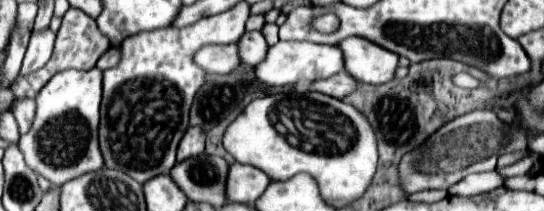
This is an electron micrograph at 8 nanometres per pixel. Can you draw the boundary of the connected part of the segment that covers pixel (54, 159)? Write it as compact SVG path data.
M64 70L58 72L36 96L36 118L32 130L18 142L26 164L54 186L78 178L86 172L104 166L98 148L98 110L102 100L102 72L92 70Z

